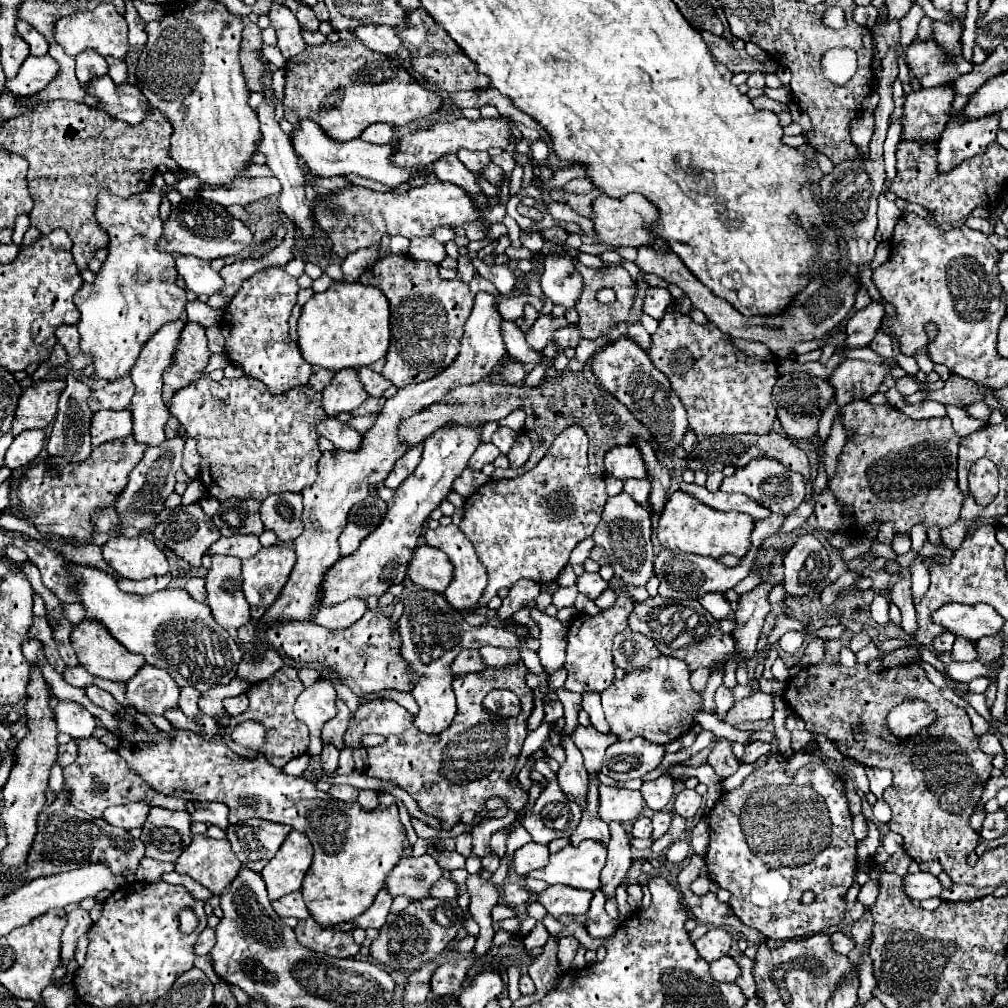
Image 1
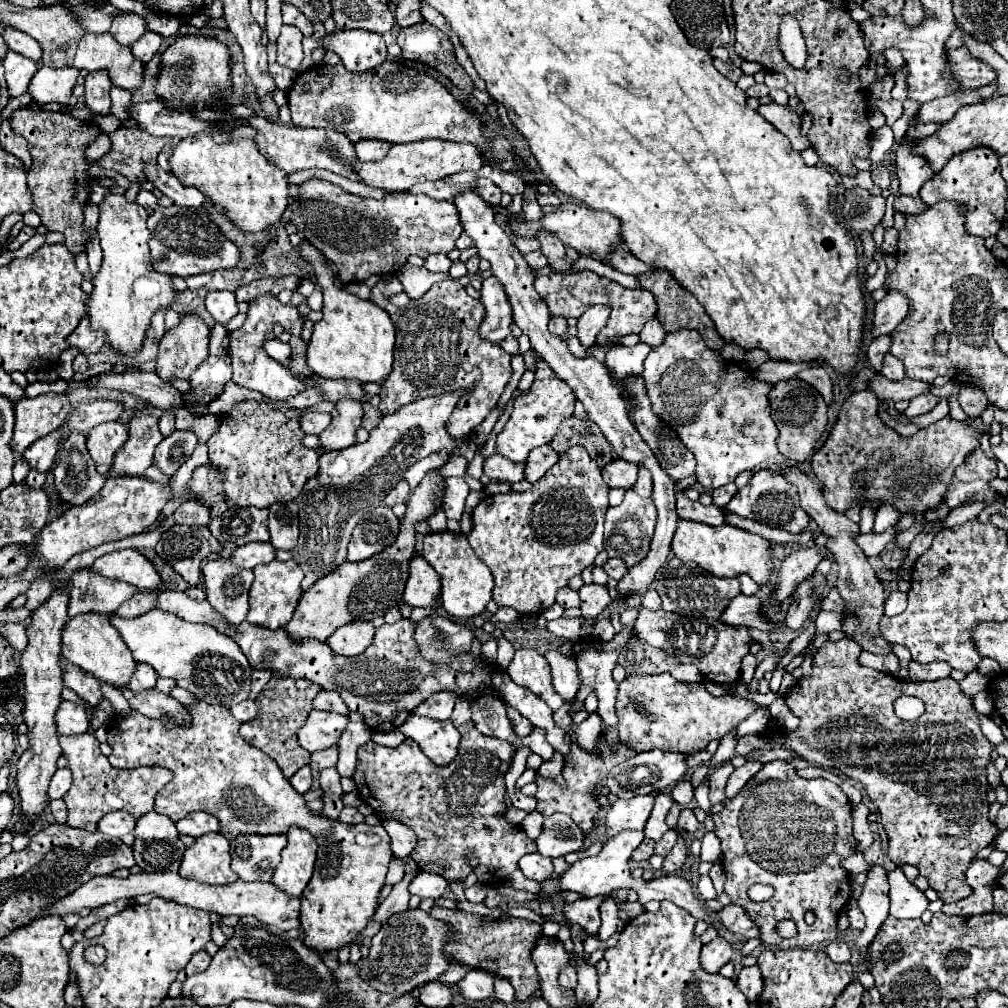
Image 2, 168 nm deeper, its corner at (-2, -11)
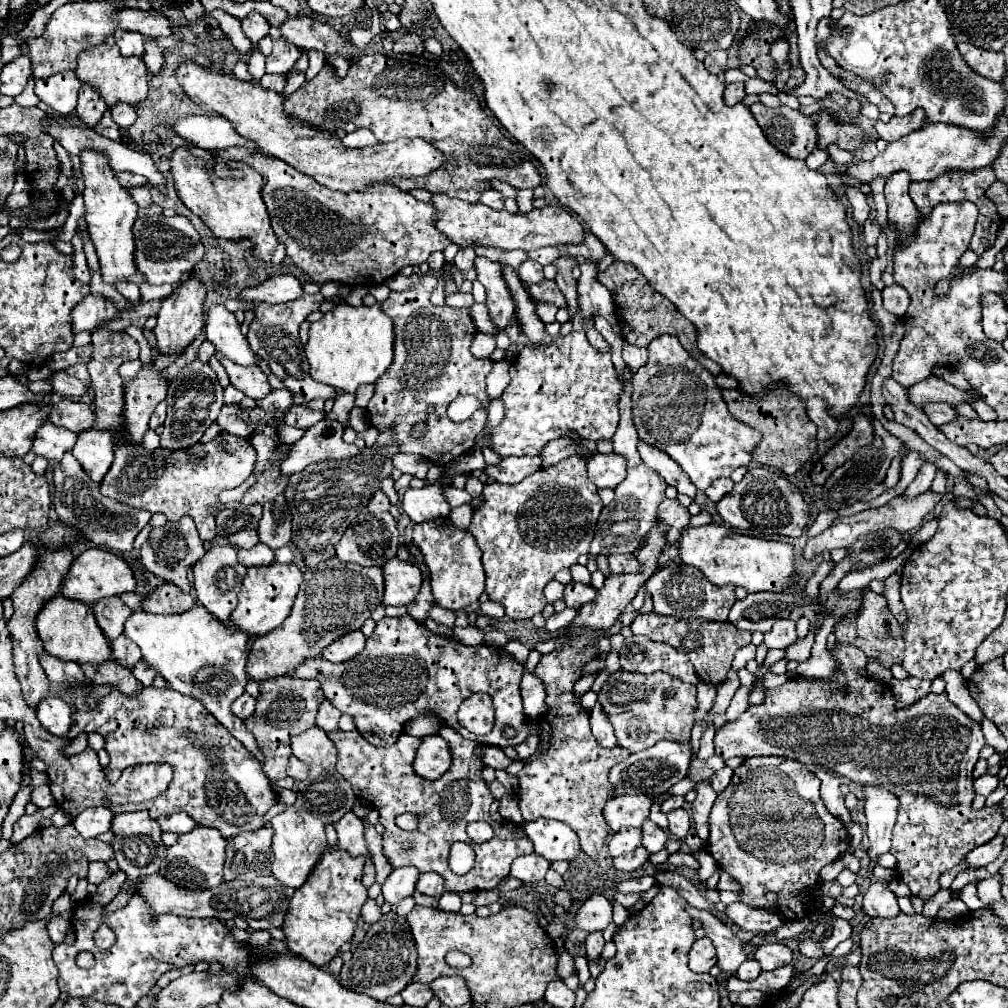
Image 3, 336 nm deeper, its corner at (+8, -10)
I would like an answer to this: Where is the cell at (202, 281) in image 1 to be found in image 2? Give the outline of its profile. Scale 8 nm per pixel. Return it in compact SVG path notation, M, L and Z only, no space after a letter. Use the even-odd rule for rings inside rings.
M211 290L205 296L205 306L209 314L215 318L215 322L225 324L229 318L237 314L237 302L233 292L227 290Z

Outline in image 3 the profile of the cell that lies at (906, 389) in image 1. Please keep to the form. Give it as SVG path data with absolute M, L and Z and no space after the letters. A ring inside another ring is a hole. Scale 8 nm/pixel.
M931 403L931 405L923 405L923 411L925 415L931 419L933 425L941 427L953 419L959 417L959 413L951 407L951 405L945 405L945 403Z

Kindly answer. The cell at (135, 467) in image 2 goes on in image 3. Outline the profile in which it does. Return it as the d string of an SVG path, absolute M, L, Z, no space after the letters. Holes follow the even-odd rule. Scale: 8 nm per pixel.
M149 361L125 387L125 437L133 445L141 445L143 435L149 429L149 417L157 403L167 397L169 383L171 381L163 375L163 371Z

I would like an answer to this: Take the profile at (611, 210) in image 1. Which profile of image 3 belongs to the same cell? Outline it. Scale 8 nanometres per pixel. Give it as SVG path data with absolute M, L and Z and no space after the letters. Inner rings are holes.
M435 193L431 205L437 209L435 227L459 247L483 245L503 251L511 251L511 249L533 251L549 245L581 243L585 235L581 221L573 213L557 205L547 205L545 209L531 209L529 213L509 213L509 211L489 209L483 203L467 203L461 199L453 199L443 193Z

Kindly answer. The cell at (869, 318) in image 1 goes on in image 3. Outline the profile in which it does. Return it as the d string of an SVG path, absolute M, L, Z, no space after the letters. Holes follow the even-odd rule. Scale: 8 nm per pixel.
M891 285L883 289L883 307L893 313L903 317L907 307L909 307L909 295L901 285Z

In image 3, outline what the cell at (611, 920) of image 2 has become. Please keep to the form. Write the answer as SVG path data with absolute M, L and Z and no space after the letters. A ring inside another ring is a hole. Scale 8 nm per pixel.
M601 931L589 933L589 937L587 937L587 941L585 941L587 959L589 959L589 961L597 961L597 959L601 957L603 945L605 945L605 939L603 939L603 933L601 933Z

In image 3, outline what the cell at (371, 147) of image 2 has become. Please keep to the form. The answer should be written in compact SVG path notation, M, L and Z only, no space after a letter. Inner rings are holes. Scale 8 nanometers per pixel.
M357 129L353 133L347 133L343 139L345 147L367 147L367 145L375 145L377 139L373 133L369 133L367 129Z

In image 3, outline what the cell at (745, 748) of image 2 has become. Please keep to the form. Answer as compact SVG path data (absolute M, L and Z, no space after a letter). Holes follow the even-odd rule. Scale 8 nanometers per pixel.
M839 643L833 655L841 669L833 683L843 685L847 691L829 695L821 691L821 679L793 677L781 687L765 691L761 705L751 705L735 721L727 721L721 729L717 729L713 739L715 753L723 759L781 755L805 765L821 765L861 785L873 783L881 789L893 791L901 801L891 845L891 853L897 859L897 875L909 885L913 895L927 901L939 889L939 875L959 865L959 861L971 849L991 841L1005 821L1001 807L989 807L989 811L971 809L971 801L975 797L971 773L979 759L979 751L985 745L981 727L979 723L973 723L963 711L959 711L959 707L955 707L945 693L929 693L907 709L895 709L895 699L887 685L859 675L859 669L867 665L865 653L861 649Z

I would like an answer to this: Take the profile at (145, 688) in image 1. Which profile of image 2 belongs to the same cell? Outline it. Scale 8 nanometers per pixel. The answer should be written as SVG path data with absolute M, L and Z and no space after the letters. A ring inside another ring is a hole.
M137 664L137 670L135 674L131 676L131 682L129 682L129 690L133 692L147 692L147 690L153 690L155 688L155 682L157 682L157 672L147 666L147 664Z

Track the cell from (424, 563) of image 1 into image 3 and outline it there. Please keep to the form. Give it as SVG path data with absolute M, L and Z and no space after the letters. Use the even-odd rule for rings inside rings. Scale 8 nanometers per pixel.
M389 559L383 565L385 587L383 587L383 605L407 605L421 587L421 571L415 565L401 559Z

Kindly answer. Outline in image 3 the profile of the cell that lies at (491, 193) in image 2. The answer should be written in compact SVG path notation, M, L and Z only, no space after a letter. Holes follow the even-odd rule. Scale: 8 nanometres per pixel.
M495 189L485 191L479 201L485 203L487 207L491 207L491 209L497 209L497 211L501 211L501 209L505 207L505 197L503 197L499 191L495 191Z

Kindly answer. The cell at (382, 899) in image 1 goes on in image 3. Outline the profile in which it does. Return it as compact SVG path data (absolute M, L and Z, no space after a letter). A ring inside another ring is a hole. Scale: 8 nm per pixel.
M401 867L393 869L387 881L383 883L383 899L389 905L397 905L401 899L415 893L415 883L419 879L419 871L415 867Z

